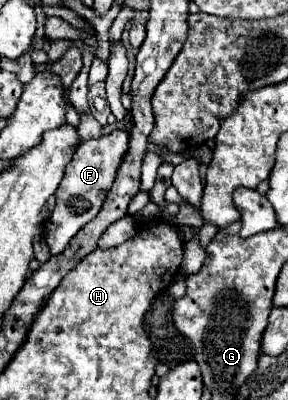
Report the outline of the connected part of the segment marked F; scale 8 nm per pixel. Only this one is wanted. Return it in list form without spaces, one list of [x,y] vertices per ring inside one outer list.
[[[114,130],[110,136],[100,136],[96,140],[82,142],[76,148],[74,160],[68,162],[64,178],[56,190],[56,206],[52,210],[52,216],[44,224],[44,238],[50,248],[50,254],[60,254],[68,246],[72,236],[76,236],[76,232],[98,214],[108,190],[112,188],[116,170],[126,148],[128,134],[124,130]]]

